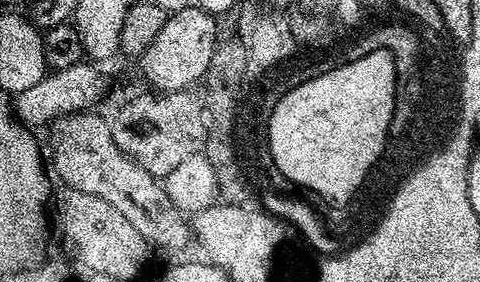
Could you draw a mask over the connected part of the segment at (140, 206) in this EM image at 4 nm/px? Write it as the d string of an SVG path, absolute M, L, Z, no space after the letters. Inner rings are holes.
M90 110L73 112L70 116L59 116L49 125L54 168L63 180L61 183L112 203L155 249L184 247L192 240L192 228L182 217L183 209L174 205L171 193L159 177L148 174L131 156L122 153L114 141L113 127L94 114Z

